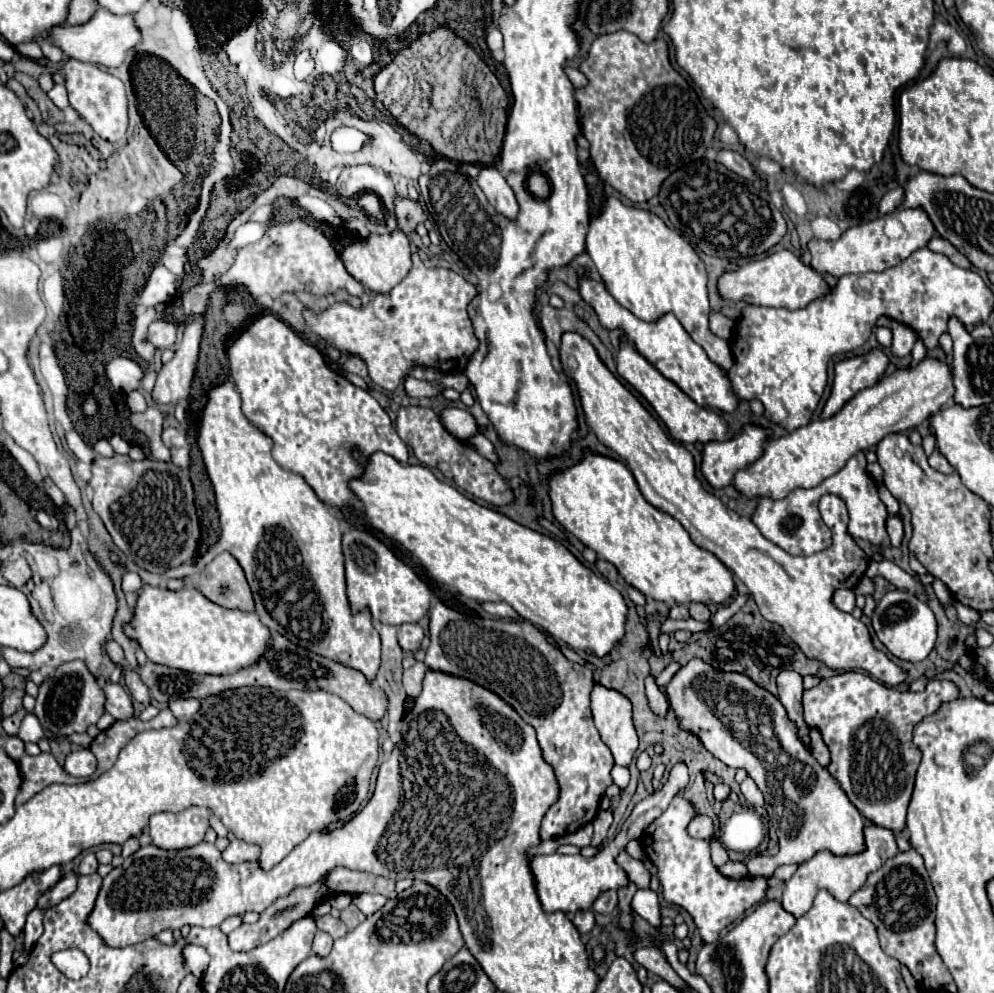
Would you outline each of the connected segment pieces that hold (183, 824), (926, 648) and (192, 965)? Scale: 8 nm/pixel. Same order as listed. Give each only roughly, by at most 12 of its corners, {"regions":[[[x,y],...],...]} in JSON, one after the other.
{"regions":[[[210,811],[150,819],[152,843],[186,849],[204,839]],[[908,591],[876,603],[886,649],[918,663],[936,643],[930,607]],[[188,943],[184,965],[196,977],[202,977],[208,961],[208,951]]]}

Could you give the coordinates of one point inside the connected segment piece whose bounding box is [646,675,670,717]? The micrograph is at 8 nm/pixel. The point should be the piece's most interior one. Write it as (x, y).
(659, 704)

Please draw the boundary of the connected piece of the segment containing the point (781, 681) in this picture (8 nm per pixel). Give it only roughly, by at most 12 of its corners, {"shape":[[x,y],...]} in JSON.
{"shape":[[780,671],[778,699],[808,745],[800,673]]}

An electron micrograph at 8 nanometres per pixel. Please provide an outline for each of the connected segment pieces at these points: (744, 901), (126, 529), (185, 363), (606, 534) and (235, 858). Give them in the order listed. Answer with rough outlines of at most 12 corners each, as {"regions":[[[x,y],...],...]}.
{"regions":[[[674,797],[640,845],[664,899],[702,941],[764,899],[766,879],[724,877]],[[96,455],[94,511],[162,575],[202,531],[186,469]],[[202,317],[188,323],[150,393],[160,405],[188,397]],[[620,459],[552,473],[556,521],[666,605],[734,579]],[[230,839],[222,853],[228,863],[244,863],[260,857],[260,847]]]}

